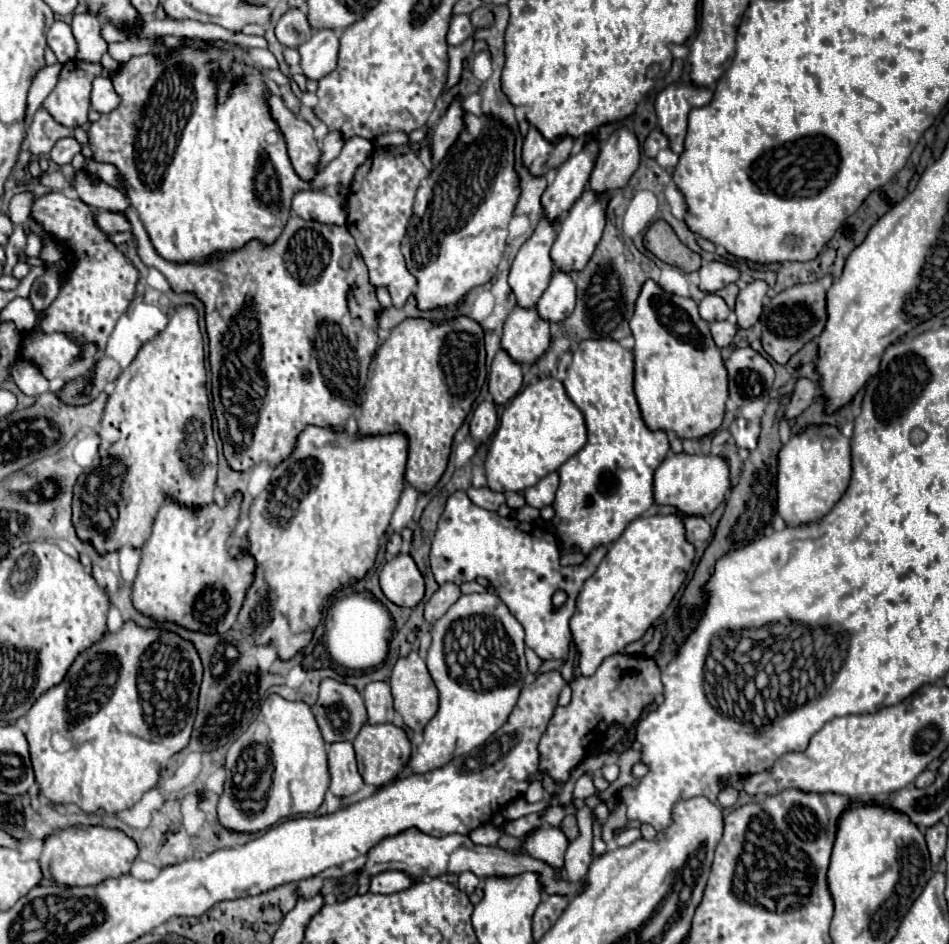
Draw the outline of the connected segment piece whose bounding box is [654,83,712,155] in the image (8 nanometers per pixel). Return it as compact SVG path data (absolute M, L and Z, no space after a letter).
M692 83L668 85L658 93L654 109L658 115L658 125L670 141L670 149L680 155L684 151L684 137L688 131L688 113L694 107L704 107L712 101L712 91L706 87L696 87Z

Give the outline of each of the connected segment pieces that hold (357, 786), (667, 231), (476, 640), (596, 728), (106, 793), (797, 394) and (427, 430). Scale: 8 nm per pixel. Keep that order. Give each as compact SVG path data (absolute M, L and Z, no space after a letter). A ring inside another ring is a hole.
M336 741L328 745L328 769L330 769L330 791L340 797L352 797L364 787L364 781L356 767L354 747L350 741Z
M656 221L644 235L644 245L652 251L660 261L668 265L676 265L686 273L700 269L700 255L690 251L672 231L666 221Z
M486 591L460 595L460 599L432 625L432 645L428 649L426 663L440 693L440 709L424 727L424 741L416 747L416 753L410 755L408 767L412 769L412 773L426 773L438 769L442 767L442 763L470 753L474 747L482 745L492 733L502 727L504 719L508 719L512 707L516 705L516 699L528 675L524 657L524 629L508 611L508 607L500 603L496 593ZM476 645L480 645L480 681L478 675L470 671L470 667L474 667L474 655L478 655Z
M618 653L598 667L592 677L578 677L570 681L572 701L568 707L558 707L548 731L540 739L540 771L546 771L558 783L566 783L576 765L586 757L586 753L604 739L606 729L618 721L630 727L642 713L642 709L662 693L660 669L652 659Z
M126 621L122 625L120 631L112 633L106 631L104 637L100 641L96 641L94 645L90 645L86 651L82 651L74 663L70 665L66 677L62 679L62 683L50 687L46 693L42 693L36 703L30 707L30 711L26 713L26 721L28 721L28 731L26 731L26 739L30 745L30 757L32 757L32 767L36 773L36 781L40 785L40 793L54 801L54 803L74 803L78 805L84 813L94 813L96 807L102 807L106 813L120 813L128 807L132 807L134 803L138 803L142 799L142 795L152 789L158 779L160 779L160 771L166 767L168 759L182 751L188 741L190 741L190 733L192 733L192 725L194 725L194 717L198 711L198 689L202 683L202 663L200 663L200 655L196 651L196 647L182 639L180 635L172 633L172 631L164 631L164 629L146 629L136 625L134 621ZM166 639L174 639L174 645L166 643Z
M798 379L796 389L792 393L792 399L786 405L786 419L788 419L788 423L792 423L794 417L800 415L814 401L814 397L816 397L816 383L812 379Z
M466 315L446 323L404 319L378 349L370 391L358 417L358 431L364 435L406 433L410 439L406 483L418 491L430 491L446 469L454 433L464 423L484 381L486 349L478 321Z

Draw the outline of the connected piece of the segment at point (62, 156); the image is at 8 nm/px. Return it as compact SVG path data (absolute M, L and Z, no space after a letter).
M56 145L56 149L50 151L50 157L58 165L68 165L76 153L80 153L80 145Z

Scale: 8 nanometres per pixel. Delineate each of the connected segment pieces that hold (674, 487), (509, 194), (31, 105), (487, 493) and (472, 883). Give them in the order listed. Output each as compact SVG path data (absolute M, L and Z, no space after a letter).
M670 453L654 473L654 501L660 505L676 505L686 515L708 517L726 497L730 489L730 465L718 455Z
M464 113L464 129L458 139L418 187L414 215L408 223L406 237L402 239L402 255L406 257L408 269L418 279L416 299L420 309L434 309L440 305L456 307L472 287L484 285L494 277L498 263L504 257L508 223L520 197L520 177L514 169L514 145L516 135L502 121L486 113Z
M54 63L54 65L46 65L44 69L40 69L36 73L32 81L32 89L30 89L30 97L28 97L28 115L26 115L26 125L30 125L32 115L36 113L36 109L42 105L42 101L50 95L50 91L57 84L58 75L60 75L62 65Z
M470 487L468 491L468 497L476 503L476 505L480 505L480 507L488 507L490 511L496 511L506 499L504 499L504 493L496 493L496 491L492 491L492 489L488 489L488 487Z
M460 873L456 887L458 887L460 891L464 891L466 895L470 895L470 893L478 887L478 883L480 883L480 879L478 879L476 875L472 875L472 873Z

